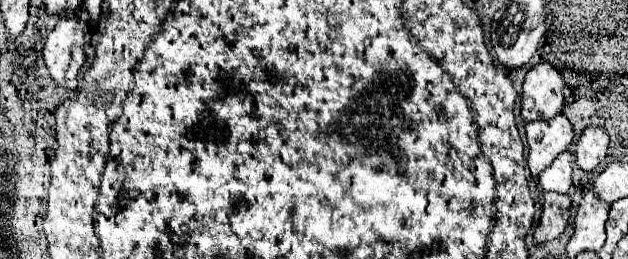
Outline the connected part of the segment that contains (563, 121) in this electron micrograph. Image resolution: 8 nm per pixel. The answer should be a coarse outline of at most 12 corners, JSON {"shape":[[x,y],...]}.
{"shape":[[563,114],[527,122],[533,178],[567,150],[575,136]]}

